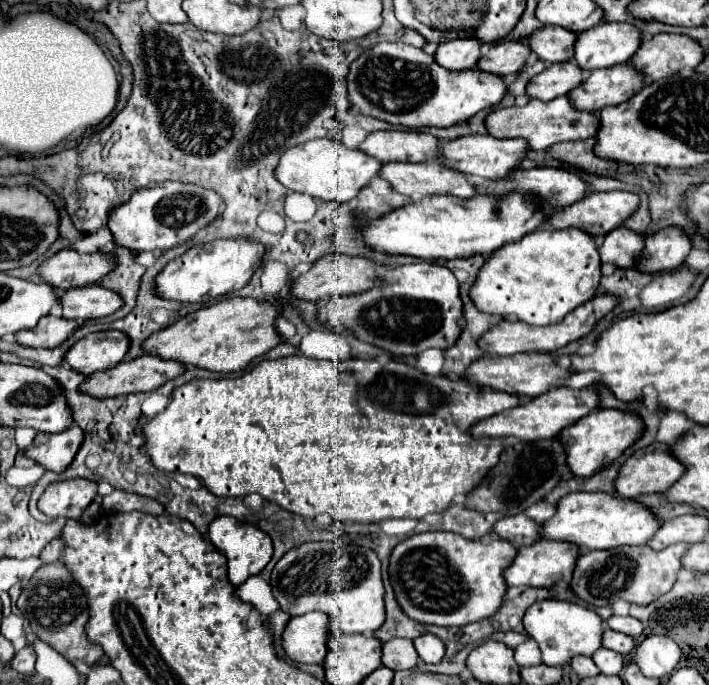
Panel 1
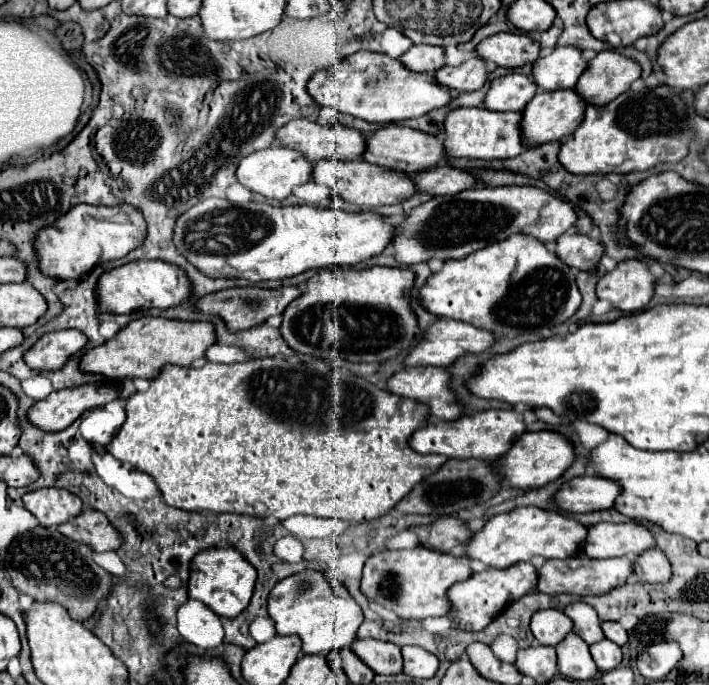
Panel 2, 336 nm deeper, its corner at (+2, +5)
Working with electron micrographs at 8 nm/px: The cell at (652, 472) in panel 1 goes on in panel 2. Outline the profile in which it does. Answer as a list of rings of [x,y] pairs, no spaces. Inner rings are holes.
[[[574,477],[556,491],[554,503],[558,509],[568,513],[588,513],[588,511],[602,511],[614,505],[620,487],[612,485],[602,477]]]

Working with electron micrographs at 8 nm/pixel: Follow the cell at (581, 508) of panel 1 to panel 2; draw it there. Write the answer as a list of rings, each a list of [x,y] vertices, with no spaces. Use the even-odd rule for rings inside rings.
[[[518,507],[510,513],[490,517],[486,525],[470,537],[466,545],[466,557],[482,561],[486,567],[492,569],[506,569],[514,563],[530,561],[536,555],[544,559],[562,559],[578,555],[584,539],[586,539],[586,527],[558,511],[542,511],[538,507]],[[546,553],[566,553],[566,555],[546,555]]]

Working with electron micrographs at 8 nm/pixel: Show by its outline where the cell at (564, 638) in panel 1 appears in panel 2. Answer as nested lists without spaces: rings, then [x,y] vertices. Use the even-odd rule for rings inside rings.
[[[544,609],[532,615],[530,629],[540,645],[558,645],[572,631],[572,621],[560,609]]]

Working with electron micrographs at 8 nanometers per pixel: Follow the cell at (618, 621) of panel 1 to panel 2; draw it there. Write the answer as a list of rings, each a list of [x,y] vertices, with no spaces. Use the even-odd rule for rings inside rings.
[[[606,621],[606,623],[602,623],[602,631],[604,631],[604,637],[614,641],[616,645],[624,645],[628,641],[628,633],[626,633],[626,629],[620,623]]]

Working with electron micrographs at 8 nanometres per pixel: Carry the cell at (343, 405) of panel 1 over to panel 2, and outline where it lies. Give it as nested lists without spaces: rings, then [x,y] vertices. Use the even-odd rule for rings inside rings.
[[[264,357],[264,359],[246,359],[240,363],[206,363],[202,367],[174,367],[166,365],[160,369],[160,373],[150,379],[148,391],[136,391],[126,401],[126,421],[122,429],[114,435],[114,439],[106,445],[106,451],[114,455],[118,461],[128,463],[130,467],[148,473],[154,483],[158,485],[164,501],[170,507],[184,509],[184,511],[214,511],[214,513],[238,513],[238,515],[250,515],[250,517],[270,517],[274,515],[278,521],[284,521],[292,515],[312,515],[312,517],[332,517],[340,521],[348,521],[352,525],[364,523],[376,517],[386,515],[400,499],[404,499],[410,489],[422,481],[426,475],[434,473],[446,457],[442,455],[420,455],[414,453],[408,447],[410,435],[426,421],[426,405],[420,405],[418,401],[404,399],[398,395],[388,393],[386,389],[378,389],[374,383],[352,375],[350,371],[328,371],[328,373],[316,373],[306,369],[302,363],[290,363],[276,357]]]

